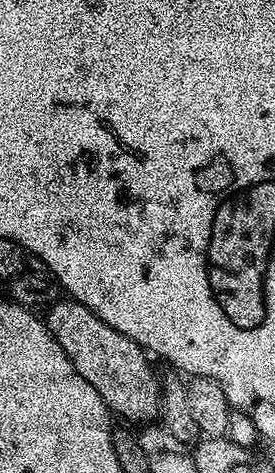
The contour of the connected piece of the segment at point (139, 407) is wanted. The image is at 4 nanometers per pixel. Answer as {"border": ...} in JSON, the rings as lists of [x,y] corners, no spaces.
{"border":[[[59,300],[58,304],[49,310],[49,313],[50,333],[60,343],[60,347],[68,355],[68,359],[72,359],[76,371],[80,371],[80,375],[84,375],[84,379],[88,379],[88,383],[92,387],[96,387],[96,391],[104,399],[111,414],[117,415],[119,418],[122,416],[126,421],[154,423],[157,422],[154,421],[157,417],[159,420],[160,414],[163,412],[164,385],[160,377],[158,381],[158,373],[154,370],[153,363],[155,364],[155,362],[152,360],[151,354],[141,349],[132,339],[128,339],[128,335],[120,335],[120,331],[108,327],[108,323],[104,323],[104,319],[97,317],[93,311],[76,300]]]}

